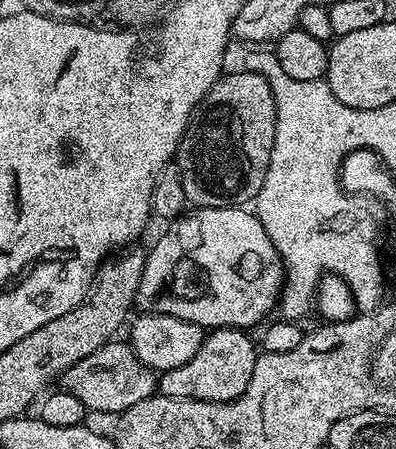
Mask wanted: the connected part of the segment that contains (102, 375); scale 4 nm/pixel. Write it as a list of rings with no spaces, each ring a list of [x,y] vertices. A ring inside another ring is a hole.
[[[127,341],[107,342],[98,352],[90,352],[86,360],[78,360],[64,375],[63,389],[70,391],[82,400],[85,411],[97,410],[100,414],[119,416],[126,408],[134,408],[141,400],[153,397],[158,390],[157,371],[151,370],[131,348]]]

